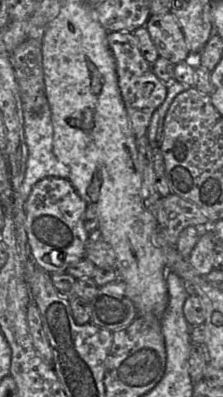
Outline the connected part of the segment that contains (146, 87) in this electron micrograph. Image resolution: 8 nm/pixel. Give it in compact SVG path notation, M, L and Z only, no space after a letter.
M108 32L109 48L115 58L118 84L131 129L136 138L147 134L153 112L164 102L167 85L152 71L152 66L142 56L136 36L131 32Z

